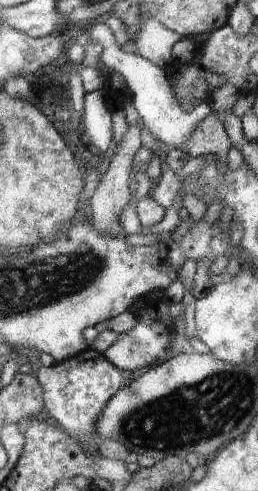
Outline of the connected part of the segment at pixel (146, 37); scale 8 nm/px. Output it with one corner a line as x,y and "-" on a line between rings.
146,19
136,35
131,38
136,47
136,53
158,65
161,68
167,68
170,64
175,64
172,56
172,47
182,39
190,39
195,46
206,43
212,37
212,33
201,35
184,36
166,29
162,23
156,19

